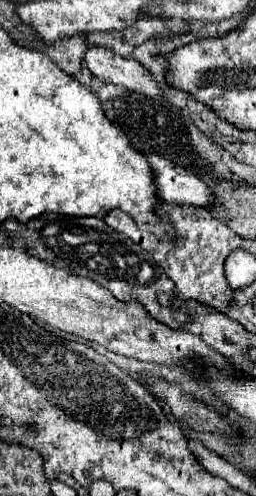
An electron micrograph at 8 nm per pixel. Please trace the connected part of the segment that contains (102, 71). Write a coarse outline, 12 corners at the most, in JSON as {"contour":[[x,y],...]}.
{"contour":[[93,46],[87,68],[103,82],[153,100],[163,90],[135,58]]}

